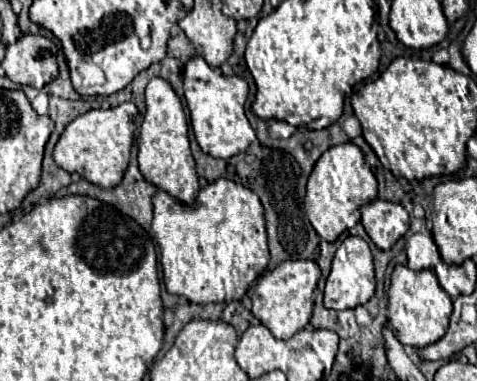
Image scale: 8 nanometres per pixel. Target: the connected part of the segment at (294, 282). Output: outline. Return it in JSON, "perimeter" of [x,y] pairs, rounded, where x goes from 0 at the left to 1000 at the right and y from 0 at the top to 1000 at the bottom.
{"perimeter":[[[597,685],[585,690],[572,711],[551,717],[539,732],[535,759],[526,764],[526,822],[581,885],[581,890],[606,890],[623,869],[639,864],[648,853],[652,822],[656,822],[656,764],[665,753],[665,738],[673,727],[673,706],[660,685]]]}

